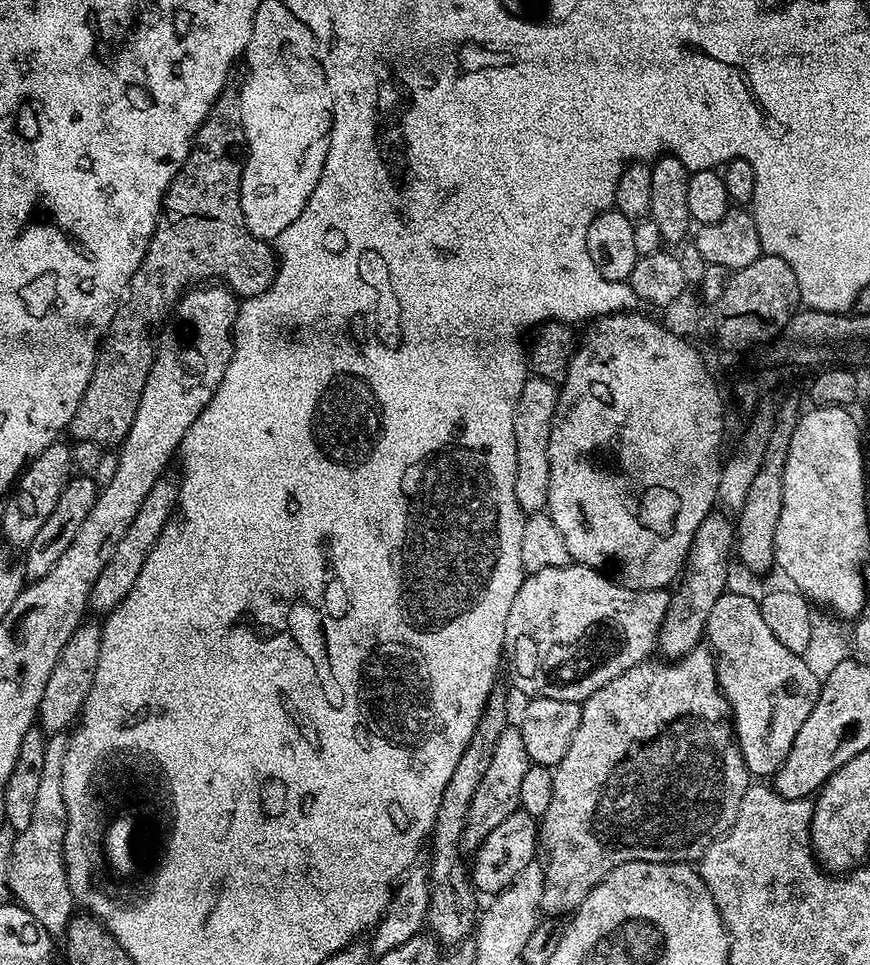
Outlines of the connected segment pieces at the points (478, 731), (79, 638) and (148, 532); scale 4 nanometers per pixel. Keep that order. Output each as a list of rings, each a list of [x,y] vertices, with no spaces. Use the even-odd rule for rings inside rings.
[[[493,690],[488,695],[484,713],[474,730],[474,738],[470,738],[470,746],[466,746],[466,750],[462,752],[462,758],[458,760],[458,767],[454,770],[449,784],[446,785],[446,791],[442,793],[442,802],[438,806],[438,814],[430,837],[432,865],[428,864],[426,868],[429,882],[426,928],[444,946],[455,946],[469,939],[478,923],[477,893],[474,891],[466,860],[464,864],[464,855],[466,855],[462,847],[464,827],[466,818],[470,814],[470,802],[474,802],[474,790],[478,790],[482,777],[486,775],[486,770],[490,766],[490,757],[494,754],[494,746],[498,746],[498,738],[502,738],[502,734],[509,726],[508,700],[500,690]]]
[[[81,623],[74,634],[68,636],[66,646],[59,652],[58,660],[51,668],[50,679],[44,684],[43,696],[37,701],[39,727],[48,734],[67,731],[78,719],[93,686],[97,670],[98,655],[101,653],[101,627]]]
[[[162,478],[155,484],[154,490],[146,494],[146,502],[142,502],[142,510],[138,510],[134,522],[130,522],[130,530],[126,530],[126,538],[118,542],[114,554],[110,554],[110,562],[102,566],[98,574],[98,582],[94,582],[90,590],[90,598],[86,605],[89,613],[97,612],[100,618],[107,617],[109,612],[114,611],[124,601],[126,594],[134,590],[134,582],[138,582],[138,574],[142,574],[142,562],[146,562],[150,550],[154,550],[154,542],[158,542],[166,522],[172,517],[176,507],[178,488],[173,481],[170,483],[167,480]]]

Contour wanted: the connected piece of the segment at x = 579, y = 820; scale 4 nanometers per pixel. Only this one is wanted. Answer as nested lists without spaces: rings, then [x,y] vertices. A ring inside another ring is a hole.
[[[711,647],[695,648],[690,650],[690,654],[671,662],[649,658],[635,664],[630,670],[618,674],[614,682],[606,682],[602,690],[594,690],[594,694],[590,694],[580,704],[580,709],[582,722],[578,722],[578,731],[570,741],[570,750],[566,750],[566,758],[562,758],[562,762],[558,762],[552,769],[554,794],[546,814],[538,824],[538,840],[542,845],[543,855],[544,852],[548,855],[548,860],[546,859],[544,864],[544,889],[540,911],[548,918],[564,918],[575,912],[594,886],[601,884],[618,866],[626,866],[626,862],[686,864],[699,861],[700,857],[706,854],[706,850],[710,850],[712,843],[725,836],[734,826],[738,818],[738,806],[742,806],[742,794],[746,794],[746,790],[750,787],[750,773],[740,753],[740,745],[736,742],[732,710],[720,688],[716,673],[716,658],[712,654]]]

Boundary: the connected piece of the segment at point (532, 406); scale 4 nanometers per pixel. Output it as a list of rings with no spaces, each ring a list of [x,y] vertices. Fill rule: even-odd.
[[[532,374],[518,394],[518,406],[514,406],[514,494],[521,511],[526,514],[543,511],[547,507],[550,490],[550,430],[559,397],[560,389],[553,381]]]

